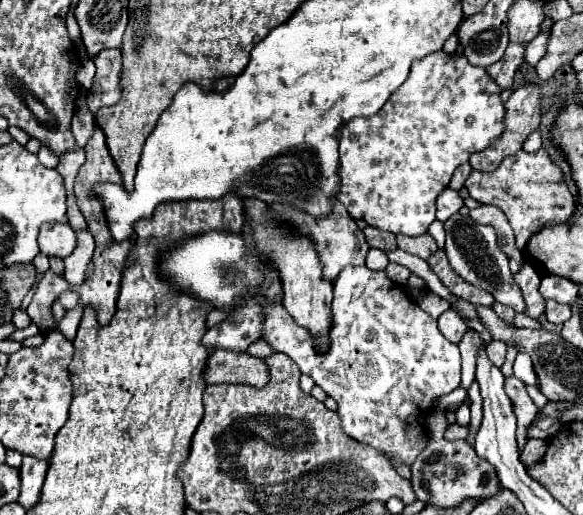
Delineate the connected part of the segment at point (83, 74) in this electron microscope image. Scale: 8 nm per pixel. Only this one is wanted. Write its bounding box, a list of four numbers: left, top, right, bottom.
[75,59,96,89]

